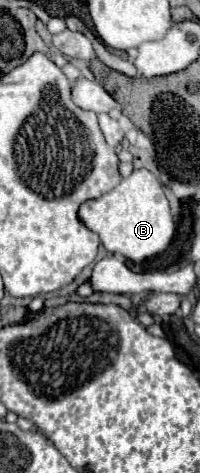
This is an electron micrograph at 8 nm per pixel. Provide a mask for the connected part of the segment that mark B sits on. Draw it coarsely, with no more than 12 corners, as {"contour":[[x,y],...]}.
{"contour":[[145,168],[83,202],[79,220],[107,252],[161,254],[175,220]]}

